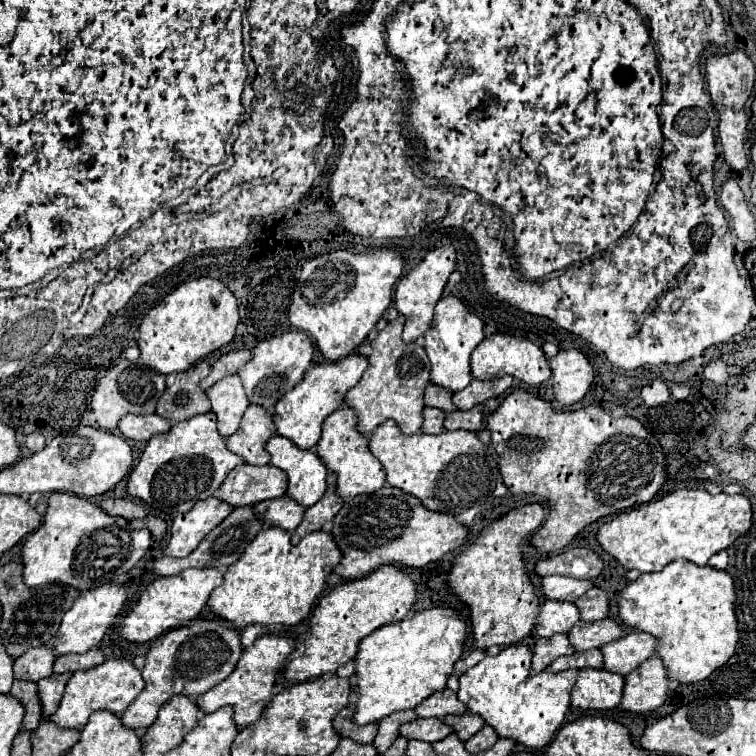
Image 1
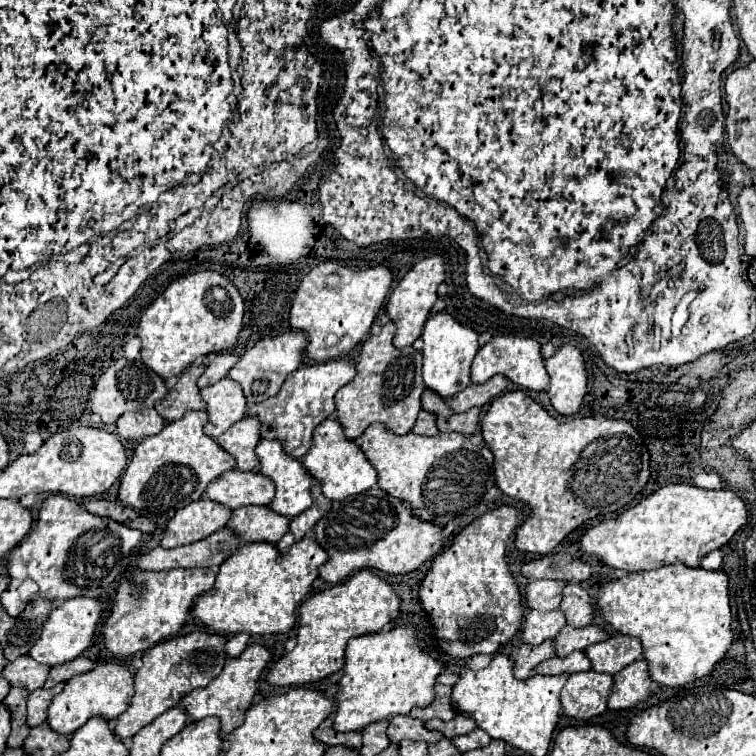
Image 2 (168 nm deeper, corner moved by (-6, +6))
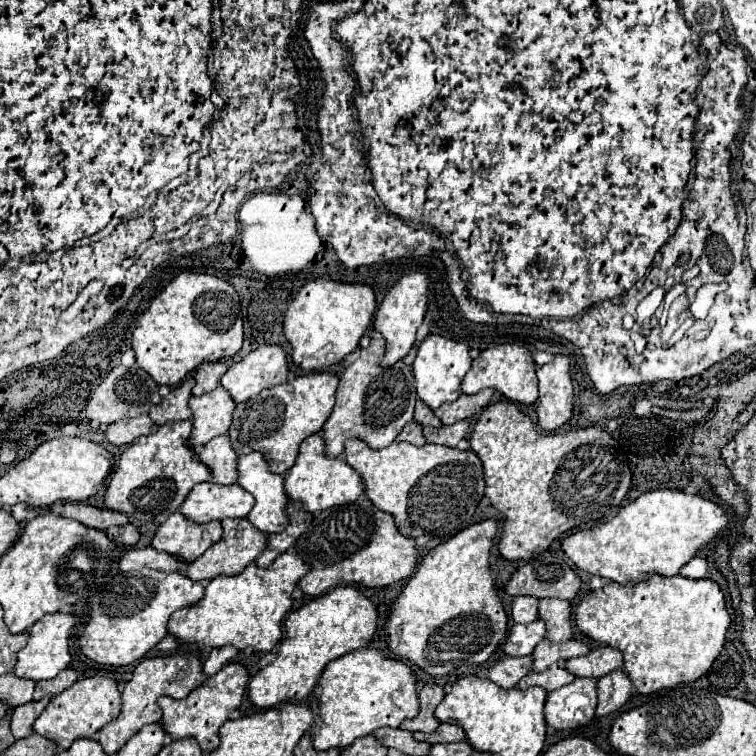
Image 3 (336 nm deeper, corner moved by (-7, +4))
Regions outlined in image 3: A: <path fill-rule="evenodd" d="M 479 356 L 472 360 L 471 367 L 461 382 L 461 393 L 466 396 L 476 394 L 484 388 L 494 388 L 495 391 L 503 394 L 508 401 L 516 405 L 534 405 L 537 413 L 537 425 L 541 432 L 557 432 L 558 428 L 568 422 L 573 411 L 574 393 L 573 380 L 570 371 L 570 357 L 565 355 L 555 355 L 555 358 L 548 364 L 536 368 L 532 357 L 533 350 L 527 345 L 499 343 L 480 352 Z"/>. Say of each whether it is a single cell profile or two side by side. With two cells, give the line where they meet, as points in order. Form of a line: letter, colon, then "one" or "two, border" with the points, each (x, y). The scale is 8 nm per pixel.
A: two, border (536, 368), (535, 382), (538, 387), (538, 394), (534, 405)

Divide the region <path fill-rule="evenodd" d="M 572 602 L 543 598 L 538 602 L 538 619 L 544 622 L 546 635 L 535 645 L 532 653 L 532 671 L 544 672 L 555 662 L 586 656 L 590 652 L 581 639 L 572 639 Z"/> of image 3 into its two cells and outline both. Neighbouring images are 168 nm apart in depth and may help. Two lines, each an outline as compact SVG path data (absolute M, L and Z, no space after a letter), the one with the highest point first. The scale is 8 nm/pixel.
M543 598L538 602L538 619L546 627L545 639L552 643L568 642L572 639L572 602L556 598Z
M546 639L540 640L532 653L532 671L544 672L555 662L586 656L588 652L590 652L589 646L581 639L569 639L568 642L563 643L552 643Z

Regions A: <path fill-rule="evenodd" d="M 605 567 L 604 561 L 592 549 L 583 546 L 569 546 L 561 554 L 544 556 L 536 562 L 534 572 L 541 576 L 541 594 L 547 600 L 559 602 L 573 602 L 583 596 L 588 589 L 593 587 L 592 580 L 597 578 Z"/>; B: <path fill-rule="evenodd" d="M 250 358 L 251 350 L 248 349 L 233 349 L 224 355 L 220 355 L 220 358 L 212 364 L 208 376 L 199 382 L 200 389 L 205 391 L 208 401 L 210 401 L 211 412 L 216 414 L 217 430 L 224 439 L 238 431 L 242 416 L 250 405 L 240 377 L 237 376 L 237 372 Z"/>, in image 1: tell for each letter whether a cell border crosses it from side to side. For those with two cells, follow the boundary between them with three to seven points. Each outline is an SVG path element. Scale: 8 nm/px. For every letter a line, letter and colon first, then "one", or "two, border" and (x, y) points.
A: two, border (542, 577), (549, 574), (562, 574), (591, 580)
B: two, border (236, 374), (226, 375), (204, 390)

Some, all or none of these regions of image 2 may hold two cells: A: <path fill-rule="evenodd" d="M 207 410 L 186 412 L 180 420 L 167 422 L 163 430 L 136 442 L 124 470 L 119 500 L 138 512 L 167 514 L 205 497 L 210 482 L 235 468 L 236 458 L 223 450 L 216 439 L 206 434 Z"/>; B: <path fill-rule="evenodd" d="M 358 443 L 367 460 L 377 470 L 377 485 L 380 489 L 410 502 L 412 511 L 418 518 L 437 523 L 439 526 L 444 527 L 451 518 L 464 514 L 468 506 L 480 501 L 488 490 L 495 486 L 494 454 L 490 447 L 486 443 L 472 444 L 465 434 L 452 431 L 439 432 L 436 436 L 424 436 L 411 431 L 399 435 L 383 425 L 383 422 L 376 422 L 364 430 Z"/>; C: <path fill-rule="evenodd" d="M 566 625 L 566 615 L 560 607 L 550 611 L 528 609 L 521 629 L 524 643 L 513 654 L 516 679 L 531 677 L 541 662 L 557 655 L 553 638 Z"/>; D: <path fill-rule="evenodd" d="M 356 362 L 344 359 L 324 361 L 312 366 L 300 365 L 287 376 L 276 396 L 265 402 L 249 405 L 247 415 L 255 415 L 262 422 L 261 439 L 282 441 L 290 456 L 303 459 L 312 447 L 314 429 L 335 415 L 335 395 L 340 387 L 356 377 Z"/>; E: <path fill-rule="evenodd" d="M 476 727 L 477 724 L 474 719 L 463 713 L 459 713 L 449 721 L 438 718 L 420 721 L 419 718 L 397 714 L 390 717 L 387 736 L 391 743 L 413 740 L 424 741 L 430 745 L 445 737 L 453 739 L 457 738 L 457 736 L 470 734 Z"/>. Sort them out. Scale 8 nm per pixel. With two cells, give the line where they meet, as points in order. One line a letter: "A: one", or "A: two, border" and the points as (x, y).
A: one
B: one
C: two, border (552, 639), (548, 638), (537, 644), (524, 643)
D: one
E: two, border (425, 721), (425, 725), (428, 728), (437, 729), (445, 736)

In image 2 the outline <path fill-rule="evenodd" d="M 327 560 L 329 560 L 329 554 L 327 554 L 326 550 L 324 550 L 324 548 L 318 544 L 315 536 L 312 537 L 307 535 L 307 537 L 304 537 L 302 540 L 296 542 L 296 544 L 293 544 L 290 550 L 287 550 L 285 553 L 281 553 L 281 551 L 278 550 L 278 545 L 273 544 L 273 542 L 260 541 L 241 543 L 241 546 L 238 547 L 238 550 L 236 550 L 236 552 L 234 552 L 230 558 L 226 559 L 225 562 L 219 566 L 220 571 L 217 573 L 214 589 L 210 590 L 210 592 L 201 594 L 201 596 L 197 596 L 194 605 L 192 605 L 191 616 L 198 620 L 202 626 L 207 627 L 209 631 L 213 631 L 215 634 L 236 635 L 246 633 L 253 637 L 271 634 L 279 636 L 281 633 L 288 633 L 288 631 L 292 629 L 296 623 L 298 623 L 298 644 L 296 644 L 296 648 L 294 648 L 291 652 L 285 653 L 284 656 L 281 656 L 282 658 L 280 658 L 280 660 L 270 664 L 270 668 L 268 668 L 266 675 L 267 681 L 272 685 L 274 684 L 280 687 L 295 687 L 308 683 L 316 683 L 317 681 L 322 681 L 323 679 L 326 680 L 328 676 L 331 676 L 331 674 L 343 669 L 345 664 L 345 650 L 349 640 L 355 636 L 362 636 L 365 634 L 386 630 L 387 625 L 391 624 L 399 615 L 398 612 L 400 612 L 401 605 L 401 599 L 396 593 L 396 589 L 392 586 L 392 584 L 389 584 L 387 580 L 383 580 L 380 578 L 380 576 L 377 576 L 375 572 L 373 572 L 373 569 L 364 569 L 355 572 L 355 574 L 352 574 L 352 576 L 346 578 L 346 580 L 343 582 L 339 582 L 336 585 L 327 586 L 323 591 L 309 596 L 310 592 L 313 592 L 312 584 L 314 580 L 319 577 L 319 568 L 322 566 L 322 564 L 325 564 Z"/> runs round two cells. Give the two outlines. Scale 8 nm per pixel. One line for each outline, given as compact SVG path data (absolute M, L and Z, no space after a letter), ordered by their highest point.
M307 535L281 553L273 542L241 543L238 550L219 567L214 589L197 596L192 605L191 616L202 626L215 634L236 635L246 633L251 636L277 635L288 633L298 623L298 609L309 597L314 580L319 577L319 568L329 560L329 554L318 544L316 537Z
M364 569L336 585L304 599L298 609L296 648L270 664L266 675L272 685L295 687L316 683L343 669L345 650L351 638L386 630L397 618L401 599L396 589L377 576L373 569Z

